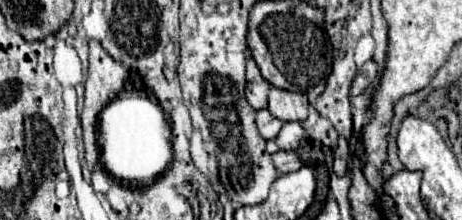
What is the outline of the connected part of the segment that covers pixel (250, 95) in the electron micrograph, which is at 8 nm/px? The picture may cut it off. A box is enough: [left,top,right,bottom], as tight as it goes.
[245,57,269,111]

